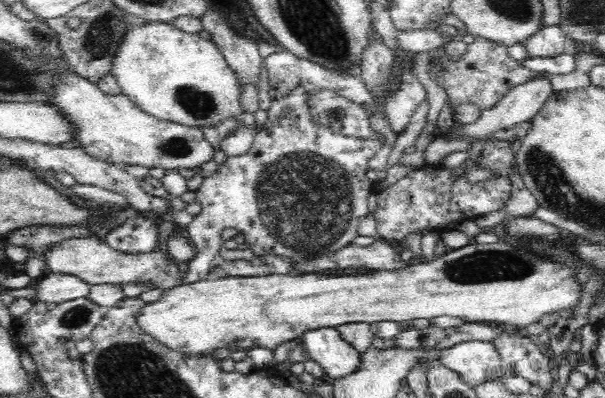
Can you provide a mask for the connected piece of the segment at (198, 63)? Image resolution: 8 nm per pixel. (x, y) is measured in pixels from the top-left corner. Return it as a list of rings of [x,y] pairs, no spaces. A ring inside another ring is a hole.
[[[153,21],[128,26],[113,53],[109,73],[116,79],[122,95],[160,120],[203,128],[217,126],[222,120],[243,113],[239,102],[242,87],[217,45],[205,34],[184,32],[173,23]]]

